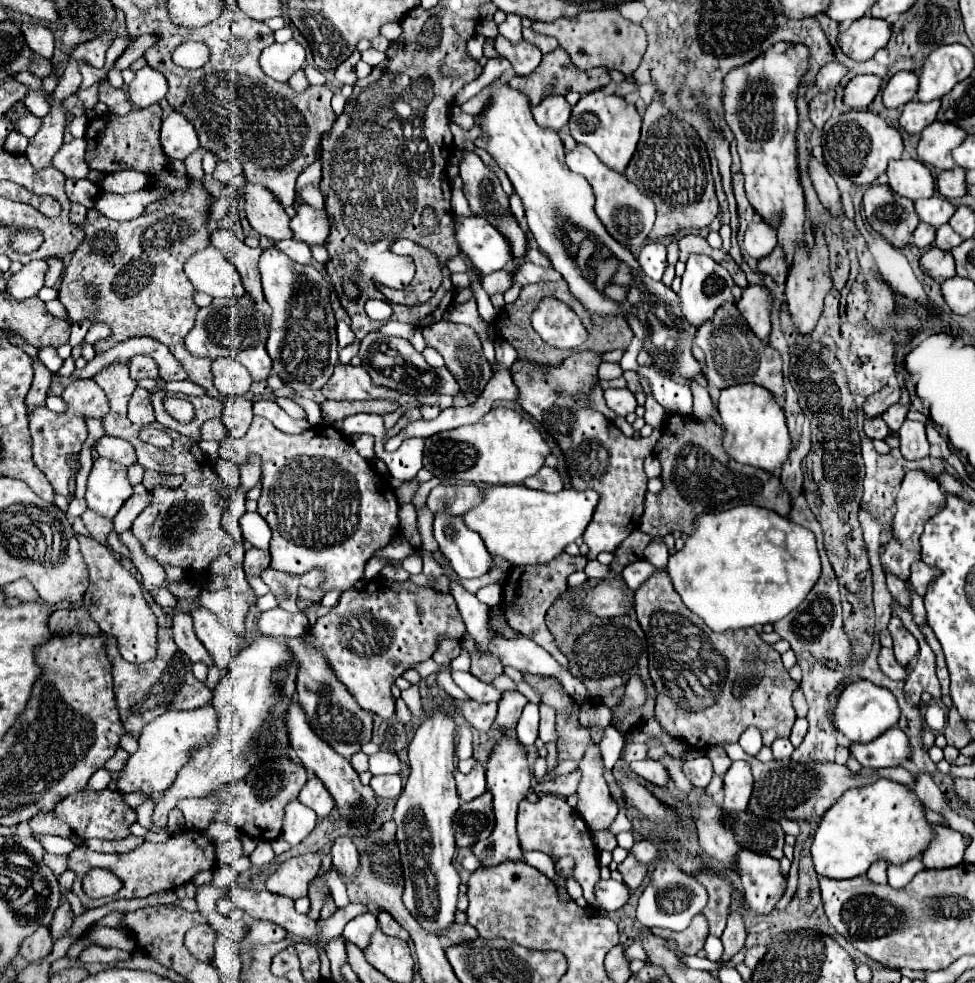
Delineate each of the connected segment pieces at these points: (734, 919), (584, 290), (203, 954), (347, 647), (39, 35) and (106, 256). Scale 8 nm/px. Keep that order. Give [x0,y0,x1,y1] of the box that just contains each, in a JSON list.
[[718,913,746,963],[474,79,640,315],[186,923,216,961],[302,575,465,719],[20,21,54,59],[58,177,212,387]]

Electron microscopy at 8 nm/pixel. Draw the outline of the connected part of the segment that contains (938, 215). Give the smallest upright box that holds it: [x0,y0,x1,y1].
[916,197,954,227]

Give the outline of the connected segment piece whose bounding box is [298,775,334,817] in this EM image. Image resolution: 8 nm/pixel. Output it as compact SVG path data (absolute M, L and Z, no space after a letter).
M314 775L308 777L308 781L306 781L304 789L300 791L298 799L300 799L306 807L314 809L318 817L328 817L330 811L332 811L332 807L334 807L332 795L326 791L326 787L320 783L320 779L316 779Z

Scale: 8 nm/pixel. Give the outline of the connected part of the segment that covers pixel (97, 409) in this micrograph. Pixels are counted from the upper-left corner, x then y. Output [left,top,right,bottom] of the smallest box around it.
[30,379,108,495]

